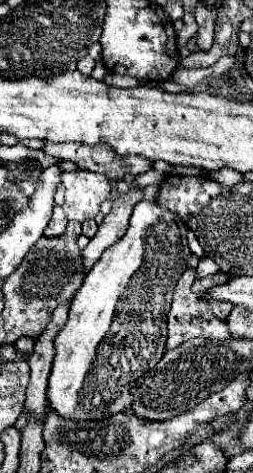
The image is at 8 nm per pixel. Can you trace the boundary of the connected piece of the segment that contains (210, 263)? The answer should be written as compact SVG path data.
M203 255L199 259L199 264L196 268L196 279L205 278L208 275L213 275L219 271L217 263L210 257Z

